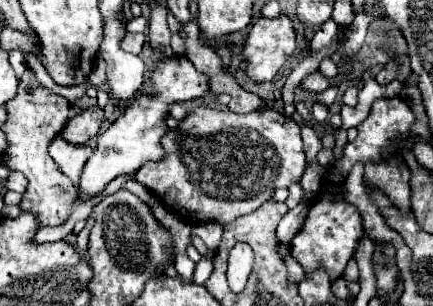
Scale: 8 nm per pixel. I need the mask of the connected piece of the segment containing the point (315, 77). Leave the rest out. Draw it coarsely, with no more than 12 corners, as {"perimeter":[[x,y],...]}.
{"perimeter":[[319,72],[309,74],[301,88],[327,88],[331,82]]}

